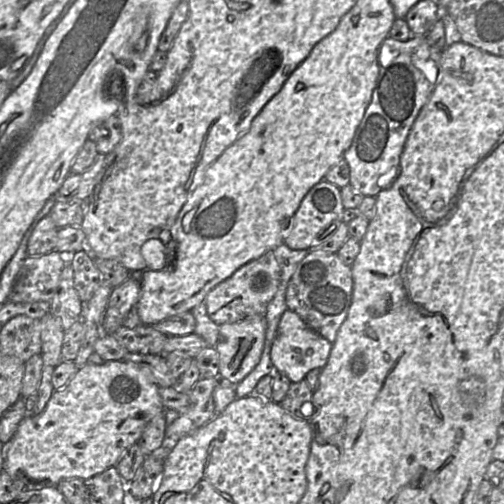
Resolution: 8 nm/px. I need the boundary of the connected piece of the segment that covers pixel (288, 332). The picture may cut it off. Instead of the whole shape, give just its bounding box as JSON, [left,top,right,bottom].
[271,309,332,383]

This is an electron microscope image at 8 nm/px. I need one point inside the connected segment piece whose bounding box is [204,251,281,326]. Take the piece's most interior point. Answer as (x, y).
(248, 291)

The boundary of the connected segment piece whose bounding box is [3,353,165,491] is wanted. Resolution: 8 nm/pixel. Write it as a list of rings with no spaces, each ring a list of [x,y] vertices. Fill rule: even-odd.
[[[94,353],[94,360],[78,369],[61,389],[55,390],[45,409],[38,415],[25,415],[12,439],[5,445],[3,470],[14,480],[25,477],[29,490],[56,486],[68,478],[88,479],[113,466],[122,454],[135,443],[147,423],[164,412],[159,386],[150,381],[142,369],[129,360],[103,361]]]

